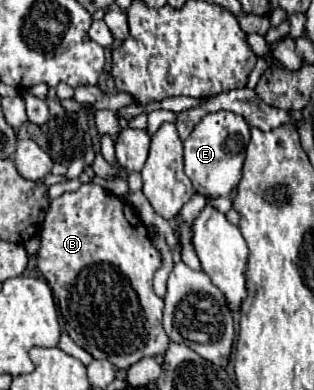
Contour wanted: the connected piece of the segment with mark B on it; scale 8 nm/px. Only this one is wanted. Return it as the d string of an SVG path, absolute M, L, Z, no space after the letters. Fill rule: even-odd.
M93 182L81 184L77 192L65 192L51 200L41 230L37 266L59 300L63 328L93 358L109 360L117 370L127 370L145 356L165 354L169 336L161 326L163 300L153 292L153 274L161 266L161 254L125 200Z

